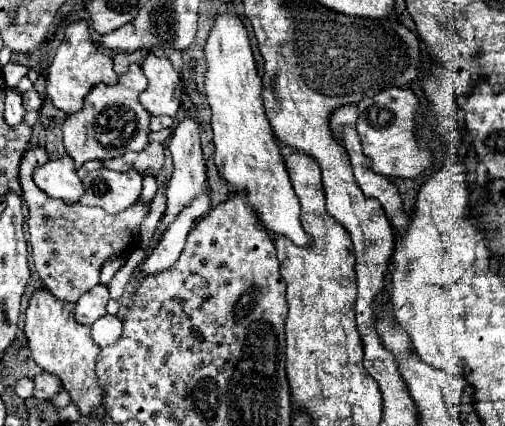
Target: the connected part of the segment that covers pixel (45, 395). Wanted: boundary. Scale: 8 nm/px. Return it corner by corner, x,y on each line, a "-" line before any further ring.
47,372
35,376
35,394
33,396
37,400
49,400
49,398
57,396
61,390
63,390
63,386
59,384
57,376
47,374

